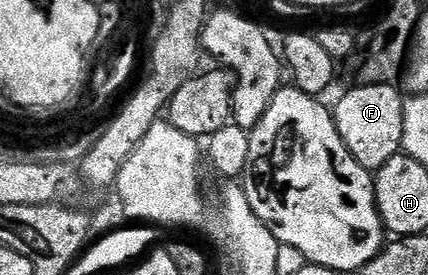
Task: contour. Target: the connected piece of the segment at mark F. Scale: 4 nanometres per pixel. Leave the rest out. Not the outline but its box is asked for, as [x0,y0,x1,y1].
[333,83,405,170]

